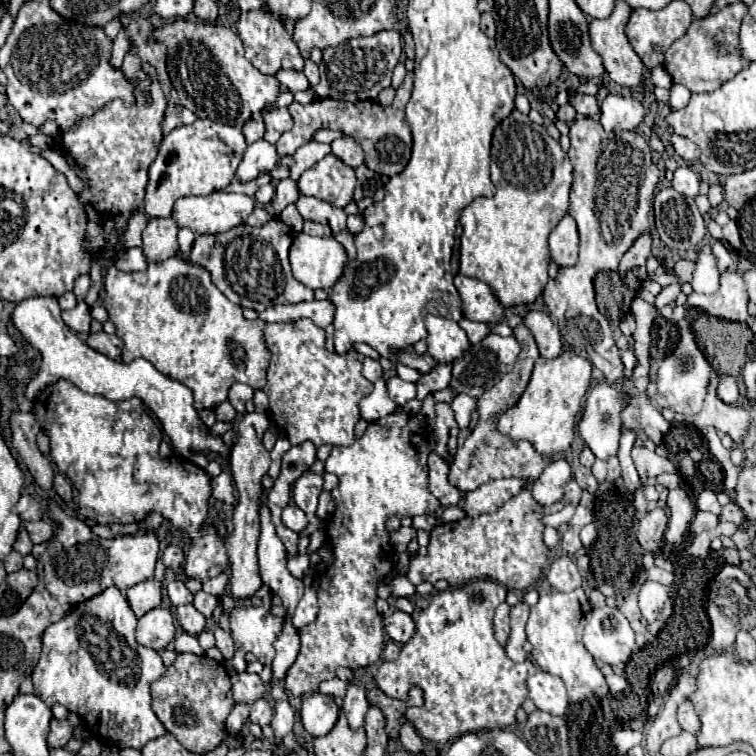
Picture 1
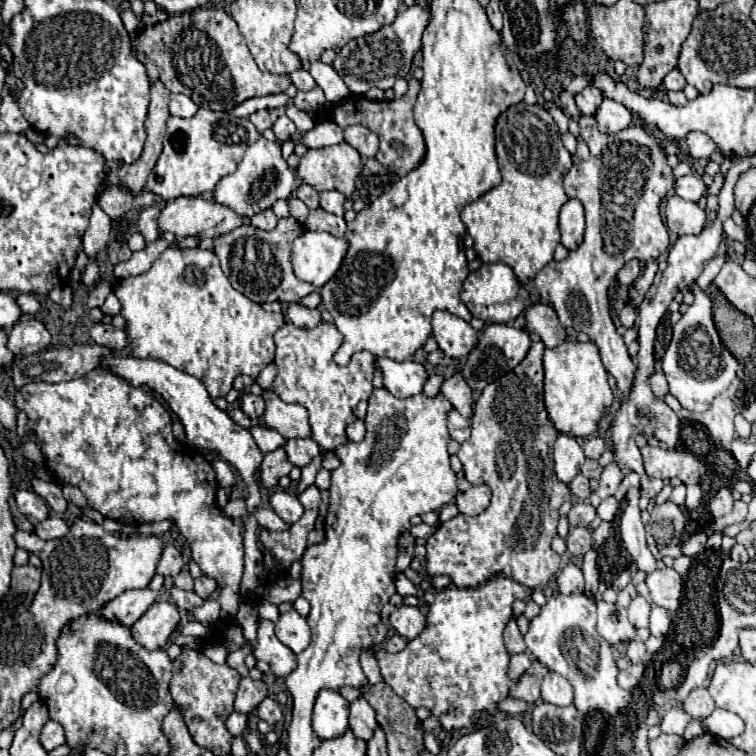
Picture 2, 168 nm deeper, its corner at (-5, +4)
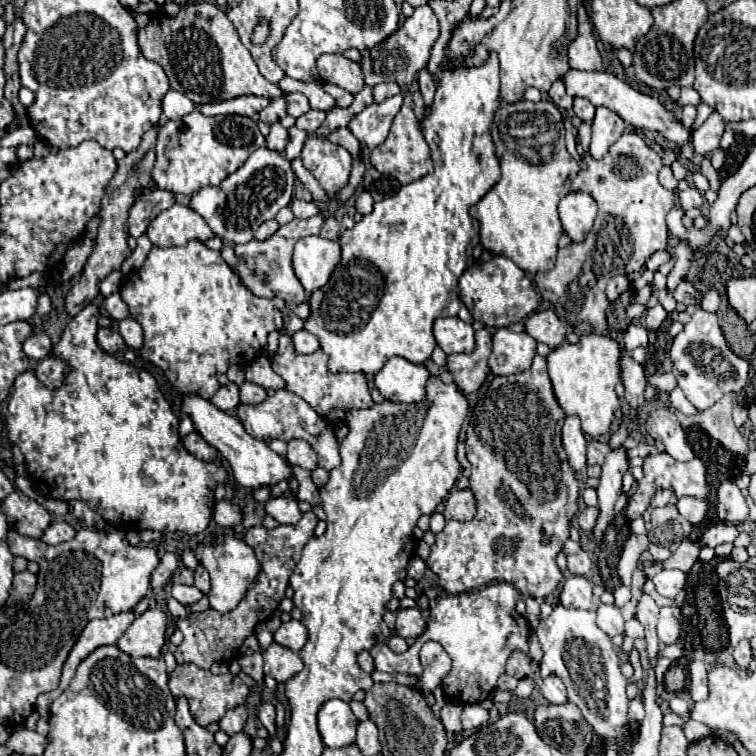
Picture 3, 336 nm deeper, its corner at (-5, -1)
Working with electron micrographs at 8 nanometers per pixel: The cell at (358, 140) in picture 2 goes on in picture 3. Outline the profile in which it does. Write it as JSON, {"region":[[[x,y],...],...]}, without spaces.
{"region":[[[402,95],[388,97],[382,103],[372,103],[364,111],[360,111],[350,121],[348,127],[366,149],[374,149],[386,139],[392,119],[400,111],[400,107],[402,107]]]}

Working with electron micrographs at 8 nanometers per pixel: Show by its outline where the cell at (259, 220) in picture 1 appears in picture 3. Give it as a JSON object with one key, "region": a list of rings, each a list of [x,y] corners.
{"region":[[[270,219],[270,221],[266,221],[266,223],[262,223],[260,227],[258,227],[258,231],[254,233],[254,239],[256,241],[264,241],[264,239],[268,239],[268,237],[272,237],[276,231],[278,231],[278,223],[276,223],[276,219]]]}

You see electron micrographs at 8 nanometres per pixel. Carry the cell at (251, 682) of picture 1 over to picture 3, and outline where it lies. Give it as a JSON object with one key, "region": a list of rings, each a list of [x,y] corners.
{"region":[[[240,705],[240,707],[234,707],[234,709],[230,709],[222,719],[220,719],[220,729],[224,731],[224,733],[228,733],[228,735],[234,735],[234,733],[238,733],[238,731],[242,731],[242,727],[244,727],[244,723],[246,723],[246,707],[244,705]]]}

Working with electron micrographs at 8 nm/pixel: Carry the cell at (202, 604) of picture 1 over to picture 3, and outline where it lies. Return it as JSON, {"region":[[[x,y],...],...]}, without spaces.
{"region":[[[198,565],[196,567],[196,571],[194,571],[194,585],[202,591],[202,593],[208,593],[208,589],[210,589],[210,577],[208,577],[208,571],[202,567],[202,565]]]}

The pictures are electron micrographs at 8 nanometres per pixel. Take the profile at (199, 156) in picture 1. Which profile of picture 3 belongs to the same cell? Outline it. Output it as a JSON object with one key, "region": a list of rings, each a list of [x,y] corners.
{"region":[[[192,111],[176,121],[166,121],[158,129],[156,163],[152,179],[160,189],[174,193],[194,195],[208,185],[218,185],[230,173],[234,173],[258,147],[264,147],[266,139],[258,125],[244,115],[226,115],[222,119],[206,117],[200,111]]]}

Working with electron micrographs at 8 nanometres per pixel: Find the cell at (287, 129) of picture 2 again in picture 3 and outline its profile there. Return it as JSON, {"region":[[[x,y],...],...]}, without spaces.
{"region":[[[272,123],[270,125],[270,133],[266,137],[266,147],[272,149],[272,151],[282,153],[286,143],[288,143],[288,131],[280,123]]]}

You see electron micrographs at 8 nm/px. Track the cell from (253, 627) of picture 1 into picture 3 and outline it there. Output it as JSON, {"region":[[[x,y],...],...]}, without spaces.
{"region":[[[272,643],[264,651],[264,673],[272,675],[278,683],[286,683],[290,677],[300,673],[302,667],[304,663],[300,655],[278,643]]]}

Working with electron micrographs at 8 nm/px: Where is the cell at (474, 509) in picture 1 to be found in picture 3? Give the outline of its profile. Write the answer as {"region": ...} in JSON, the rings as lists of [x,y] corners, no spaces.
{"region":[[[470,489],[452,491],[444,503],[444,517],[446,521],[470,521],[476,515],[476,503]]]}

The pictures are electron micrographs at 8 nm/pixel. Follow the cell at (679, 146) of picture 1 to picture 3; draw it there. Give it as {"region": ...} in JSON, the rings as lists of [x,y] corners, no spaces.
{"region":[[[712,113],[698,129],[692,131],[692,145],[698,155],[706,155],[720,147],[720,137],[724,133],[724,119],[720,113]]]}

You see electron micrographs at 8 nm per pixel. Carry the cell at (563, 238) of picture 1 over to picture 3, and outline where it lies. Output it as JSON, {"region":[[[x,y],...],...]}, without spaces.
{"region":[[[584,191],[568,193],[558,205],[562,227],[570,235],[570,239],[576,243],[588,235],[592,221],[596,217],[596,211],[598,211],[596,201],[592,199],[592,195]]]}

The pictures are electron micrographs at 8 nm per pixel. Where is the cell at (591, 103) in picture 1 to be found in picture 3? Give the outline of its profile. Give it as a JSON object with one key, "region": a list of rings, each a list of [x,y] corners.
{"region":[[[576,97],[574,99],[574,113],[584,121],[584,123],[592,123],[592,119],[594,119],[594,105],[588,101],[588,99],[582,99],[582,97]]]}

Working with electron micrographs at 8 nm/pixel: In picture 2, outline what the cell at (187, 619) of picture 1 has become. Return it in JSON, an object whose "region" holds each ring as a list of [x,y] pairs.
{"region":[[[172,588],[172,598],[174,598],[176,606],[180,610],[186,610],[186,612],[192,612],[194,608],[204,604],[204,600],[198,598],[196,592],[184,592],[184,590],[178,590],[178,588]]]}

